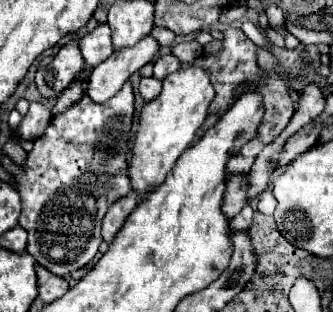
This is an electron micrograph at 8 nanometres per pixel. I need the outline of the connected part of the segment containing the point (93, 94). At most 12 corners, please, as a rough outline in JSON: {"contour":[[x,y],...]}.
{"contour":[[148,36],[92,68],[88,96],[108,102],[158,52]]}

